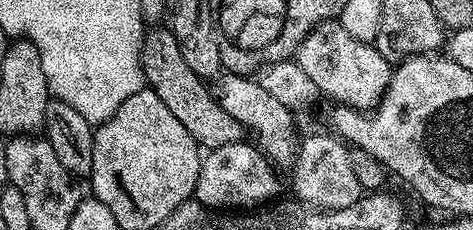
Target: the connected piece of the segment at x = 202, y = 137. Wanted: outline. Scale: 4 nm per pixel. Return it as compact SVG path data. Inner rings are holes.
M166 25L159 26L156 30L151 30L142 35L139 48L139 61L141 63L141 74L146 85L157 96L161 96L165 108L185 124L185 132L193 136L200 147L208 151L221 148L225 144L235 144L244 141L245 131L240 122L225 108L221 108L218 97L214 93L207 91L208 83L185 64L185 56L181 56L181 44L177 44L177 36Z

